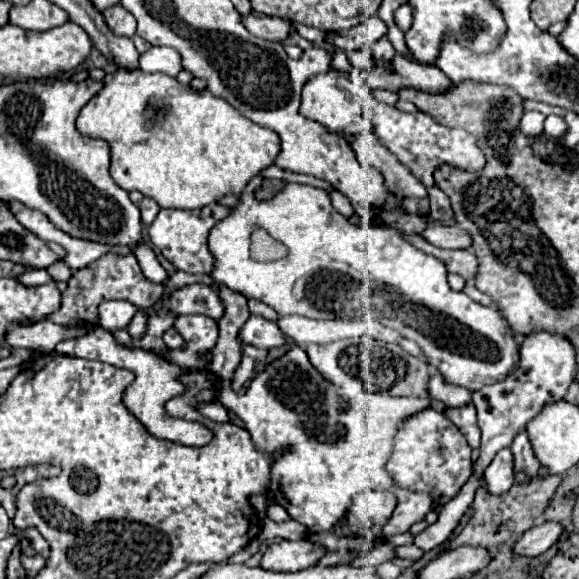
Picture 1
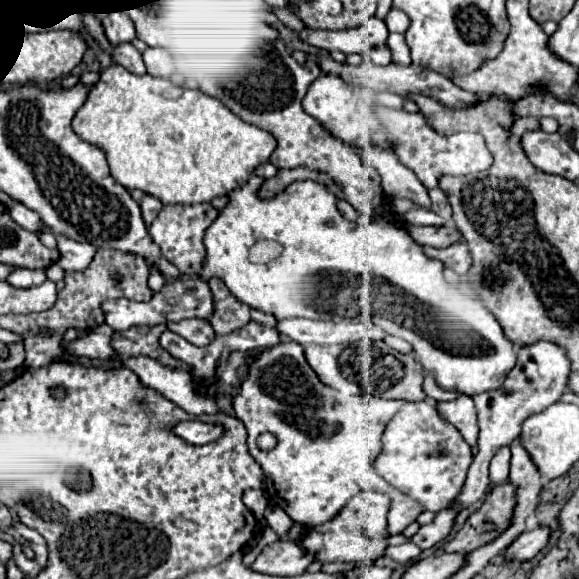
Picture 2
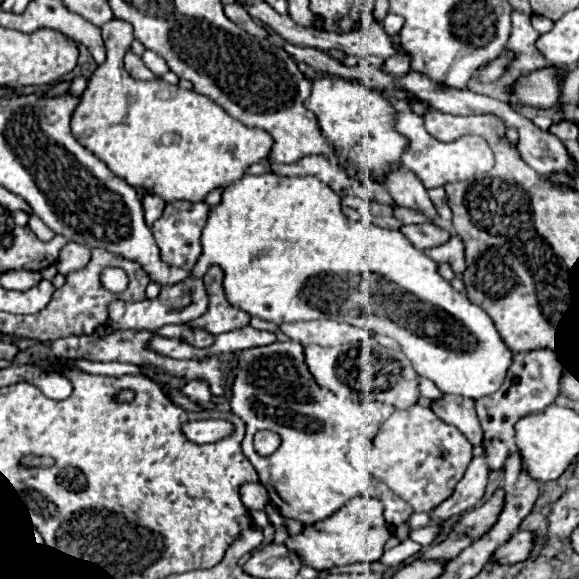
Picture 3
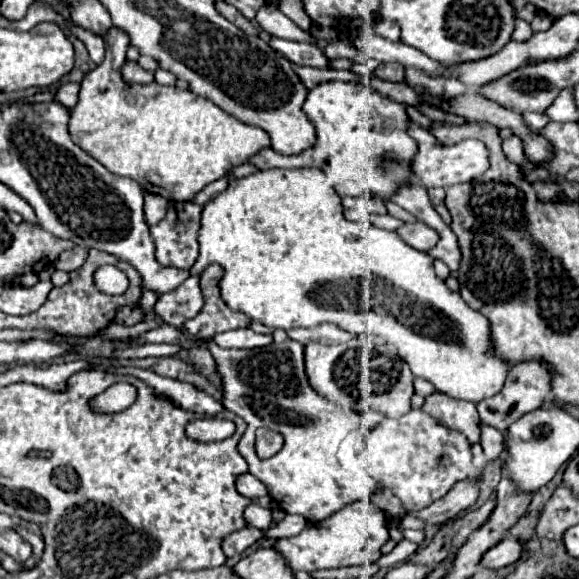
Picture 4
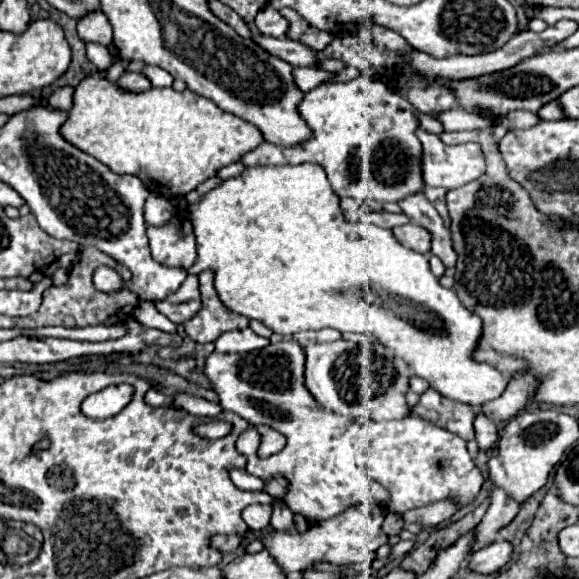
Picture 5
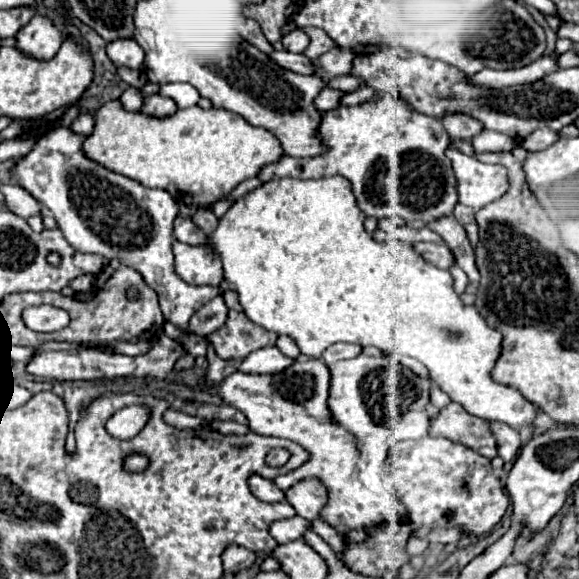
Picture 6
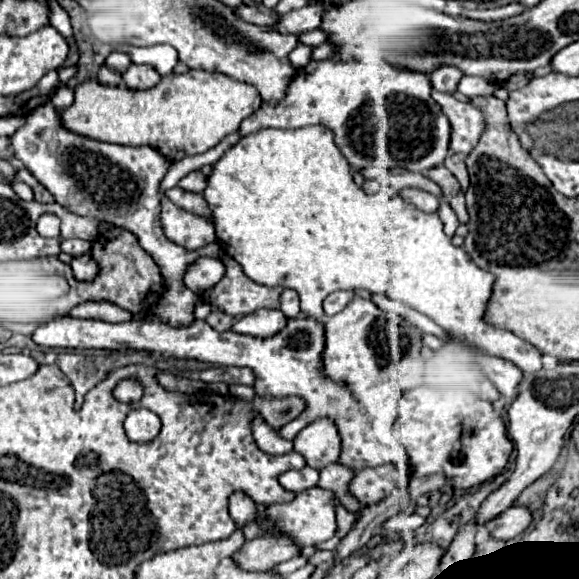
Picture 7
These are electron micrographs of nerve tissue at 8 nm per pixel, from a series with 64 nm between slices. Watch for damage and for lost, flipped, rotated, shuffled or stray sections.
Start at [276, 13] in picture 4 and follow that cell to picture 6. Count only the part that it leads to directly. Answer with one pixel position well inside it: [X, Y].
[297, 41]

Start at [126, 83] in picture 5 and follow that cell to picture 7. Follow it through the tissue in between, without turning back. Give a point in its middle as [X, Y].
[139, 77]

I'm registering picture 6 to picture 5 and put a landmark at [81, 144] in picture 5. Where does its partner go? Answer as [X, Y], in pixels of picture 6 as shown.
[109, 160]

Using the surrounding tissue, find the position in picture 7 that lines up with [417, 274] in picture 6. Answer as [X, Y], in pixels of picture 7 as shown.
[410, 220]

